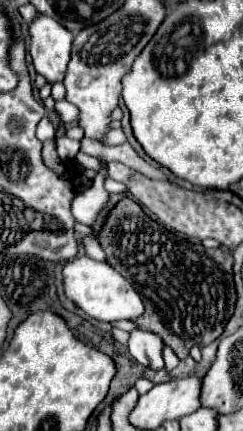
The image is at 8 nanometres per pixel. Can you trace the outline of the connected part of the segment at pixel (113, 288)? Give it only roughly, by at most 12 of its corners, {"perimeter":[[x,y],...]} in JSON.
{"perimeter":[[108,262],[64,266],[64,292],[102,322],[144,314],[142,296]]}

